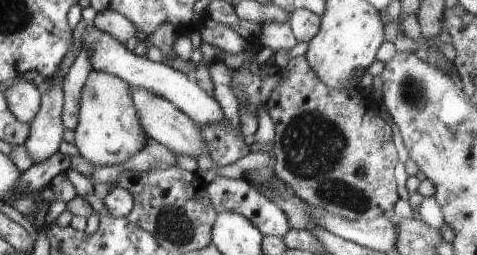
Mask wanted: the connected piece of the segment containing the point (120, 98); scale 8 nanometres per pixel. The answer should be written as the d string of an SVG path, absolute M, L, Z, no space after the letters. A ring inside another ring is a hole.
M92 71L83 88L79 107L73 142L87 162L95 166L119 166L147 146L148 136L139 123L131 88L121 78L104 71Z

